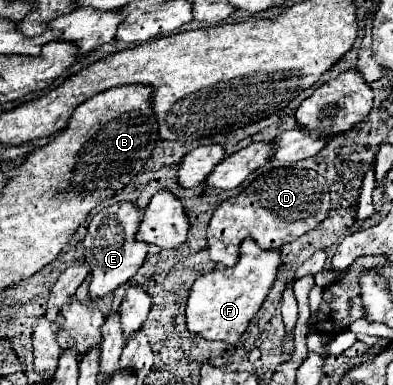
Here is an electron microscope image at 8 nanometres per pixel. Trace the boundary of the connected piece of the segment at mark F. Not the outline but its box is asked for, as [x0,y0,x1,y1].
[187,238,281,344]

